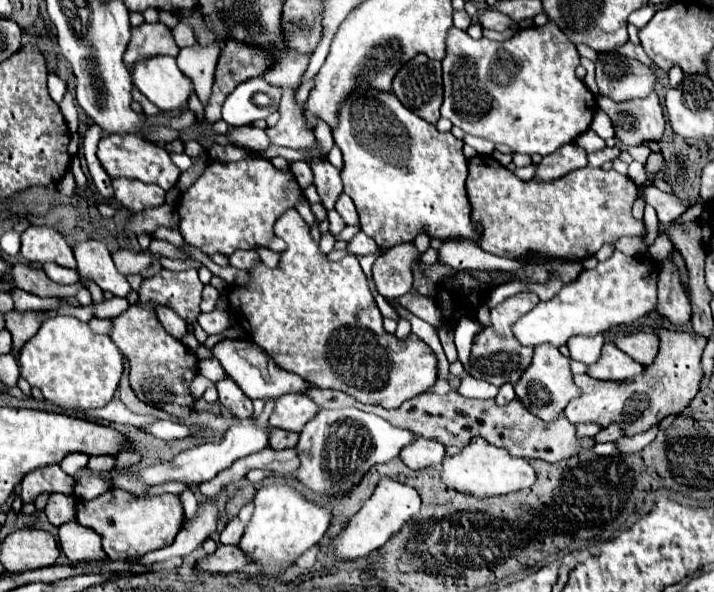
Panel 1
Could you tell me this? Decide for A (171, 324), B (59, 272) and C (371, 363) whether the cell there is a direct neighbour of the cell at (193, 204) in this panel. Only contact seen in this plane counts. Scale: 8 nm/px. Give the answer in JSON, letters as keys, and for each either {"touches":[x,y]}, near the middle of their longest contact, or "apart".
{"A":"apart","B":"apart","C":{"touches":[278,217]}}

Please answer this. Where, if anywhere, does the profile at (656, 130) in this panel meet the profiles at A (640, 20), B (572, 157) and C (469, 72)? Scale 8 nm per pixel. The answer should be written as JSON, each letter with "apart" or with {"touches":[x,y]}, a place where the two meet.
{"A":"apart","B":"apart","C":{"touches":[596,102]}}

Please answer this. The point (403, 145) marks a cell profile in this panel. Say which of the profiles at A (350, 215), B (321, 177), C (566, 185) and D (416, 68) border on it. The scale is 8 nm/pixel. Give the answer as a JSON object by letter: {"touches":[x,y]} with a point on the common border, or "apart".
{"A":{"touches":[354,205]},"B":{"touches":[341,180]},"C":{"touches":[470,203]},"D":{"touches":[412,110]}}

